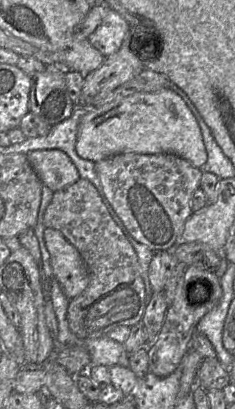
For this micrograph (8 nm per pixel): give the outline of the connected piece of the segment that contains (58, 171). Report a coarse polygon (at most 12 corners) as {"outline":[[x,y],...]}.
{"outline":[[59,149],[34,150],[26,157],[53,192],[80,178]]}

